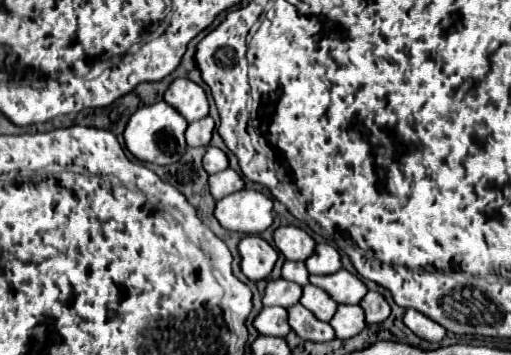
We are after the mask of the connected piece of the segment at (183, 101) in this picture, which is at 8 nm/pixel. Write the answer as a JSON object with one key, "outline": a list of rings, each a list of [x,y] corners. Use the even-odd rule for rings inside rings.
{"outline":[[[177,78],[167,88],[163,100],[173,106],[187,122],[201,120],[209,114],[209,102],[205,96],[205,90],[191,82],[189,78]]]}

